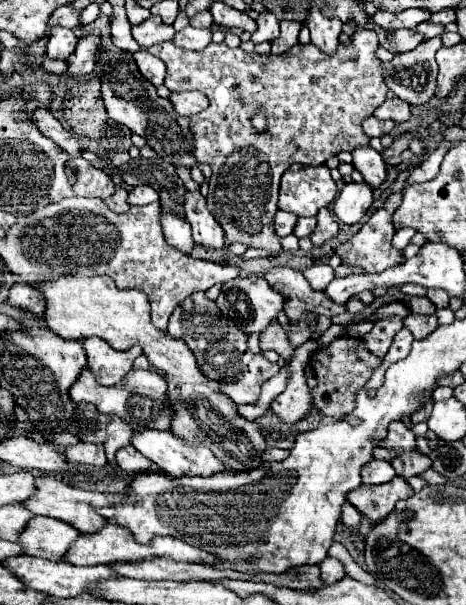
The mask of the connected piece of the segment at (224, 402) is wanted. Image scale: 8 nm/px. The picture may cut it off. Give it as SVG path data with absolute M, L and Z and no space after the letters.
M68 276L36 284L36 288L40 288L48 304L48 328L62 338L84 340L88 336L98 336L114 350L130 350L136 344L142 348L150 364L164 374L168 382L166 394L172 408L170 432L176 438L212 450L224 466L234 468L236 472L250 472L262 464L262 454L268 450L268 444L260 424L238 414L238 406L220 390L220 382L212 382L198 368L194 354L182 338L172 338L170 334L154 328L150 320L150 302L140 290L118 290L108 276Z

